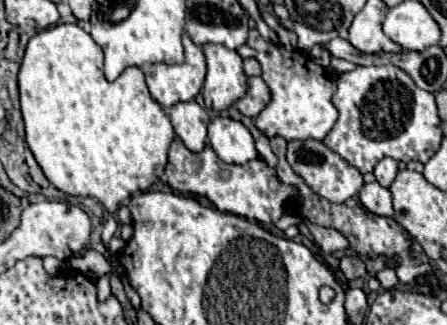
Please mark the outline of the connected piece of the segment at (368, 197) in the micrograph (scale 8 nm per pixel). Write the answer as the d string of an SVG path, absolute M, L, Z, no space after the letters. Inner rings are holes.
M377 181L367 183L361 187L359 191L359 201L363 203L363 207L375 215L385 215L385 217L393 217L393 207L391 207L391 193L389 189L381 187Z

